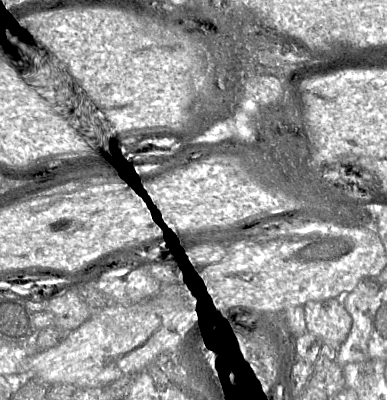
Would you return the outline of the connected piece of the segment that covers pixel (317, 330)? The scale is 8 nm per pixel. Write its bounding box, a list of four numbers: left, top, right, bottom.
[303,298,352,350]

